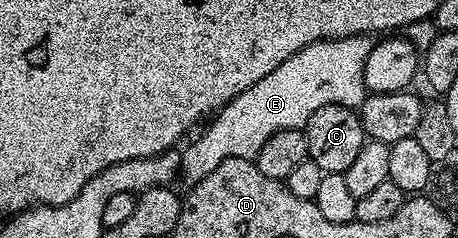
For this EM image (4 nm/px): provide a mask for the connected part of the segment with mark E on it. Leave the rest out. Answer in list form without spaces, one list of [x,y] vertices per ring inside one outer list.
[[[369,35],[345,36],[339,40],[317,40],[304,46],[304,50],[292,54],[292,58],[288,58],[288,62],[280,62],[280,66],[276,66],[276,70],[272,70],[272,74],[264,74],[264,78],[260,78],[260,82],[248,86],[248,90],[244,90],[244,94],[232,98],[232,102],[228,102],[218,109],[213,119],[207,123],[211,124],[187,148],[181,149],[181,179],[183,181],[186,179],[187,185],[193,186],[199,184],[204,178],[208,178],[208,174],[212,174],[212,170],[216,170],[216,166],[220,166],[228,158],[248,160],[257,157],[258,151],[262,149],[264,142],[268,142],[268,138],[272,138],[272,134],[293,128],[305,129],[312,114],[322,106],[339,104],[350,109],[361,109],[362,103],[365,102],[368,95],[364,74],[371,47],[372,40]]]

